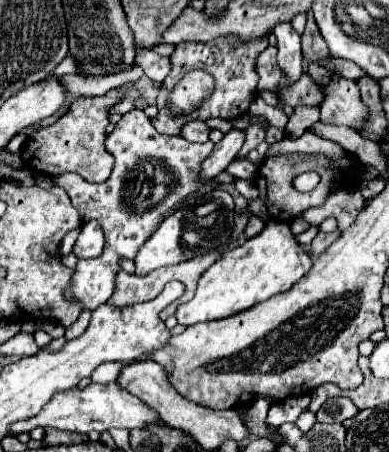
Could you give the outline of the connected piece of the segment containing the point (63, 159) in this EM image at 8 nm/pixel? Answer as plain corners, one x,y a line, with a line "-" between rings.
114,90
100,96
100,98
80,98
76,100
70,110
52,126
36,130
30,140
22,148
22,164
28,166
36,174
48,174
56,176
62,172
76,172
84,180
90,182
104,182
110,172
114,158
104,148
106,138
106,126
108,126
108,108
114,106
122,94
116,94

